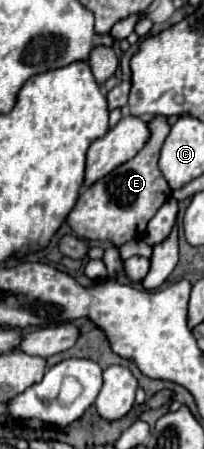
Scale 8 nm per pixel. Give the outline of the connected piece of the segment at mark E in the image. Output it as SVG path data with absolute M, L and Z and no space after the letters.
M168 116L152 118L152 132L146 146L126 164L118 166L114 172L98 180L92 188L80 192L80 198L72 212L68 214L68 224L74 234L82 240L102 240L112 242L114 246L122 246L130 240L140 240L146 232L150 218L158 212L158 208L170 198L170 186L158 170L158 156L162 142L170 132Z

